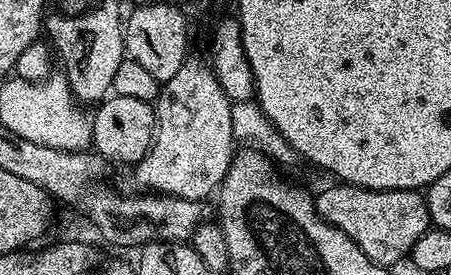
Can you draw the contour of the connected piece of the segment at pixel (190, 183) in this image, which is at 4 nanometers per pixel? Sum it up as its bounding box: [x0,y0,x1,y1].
[131,57,234,200]

